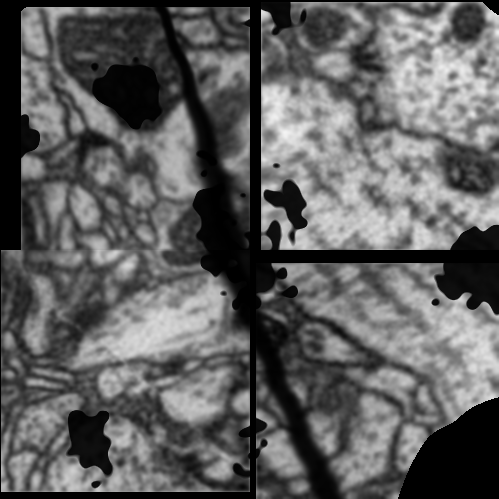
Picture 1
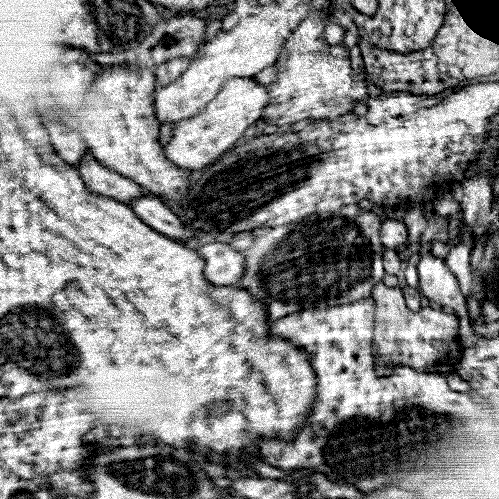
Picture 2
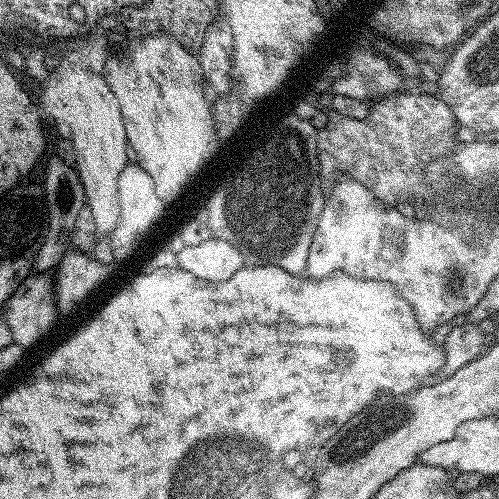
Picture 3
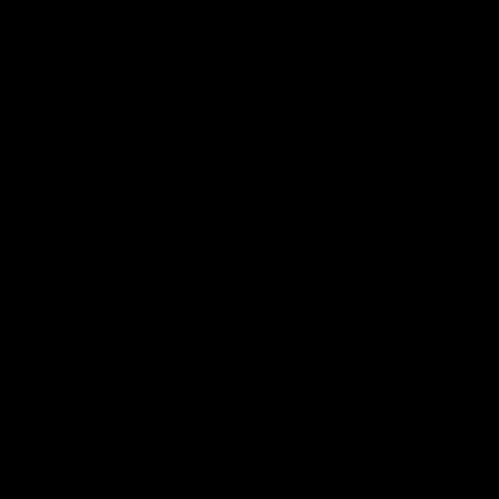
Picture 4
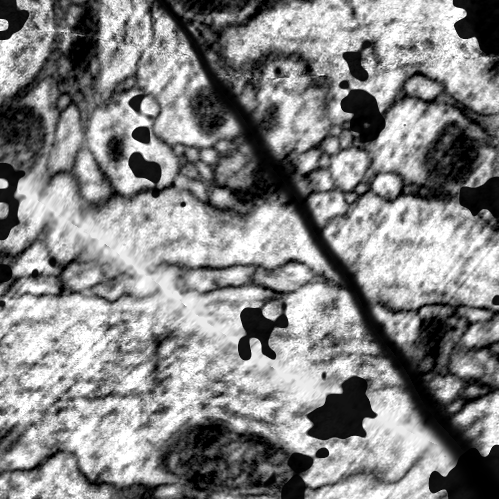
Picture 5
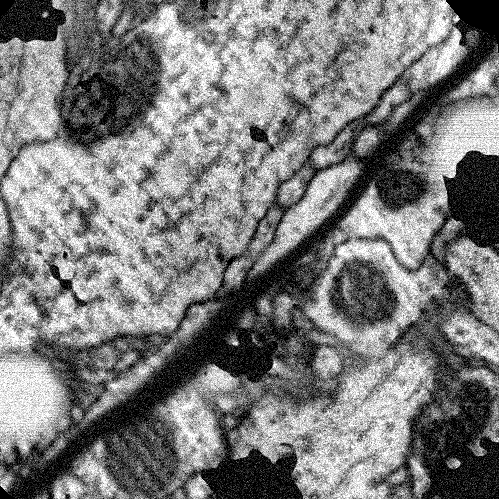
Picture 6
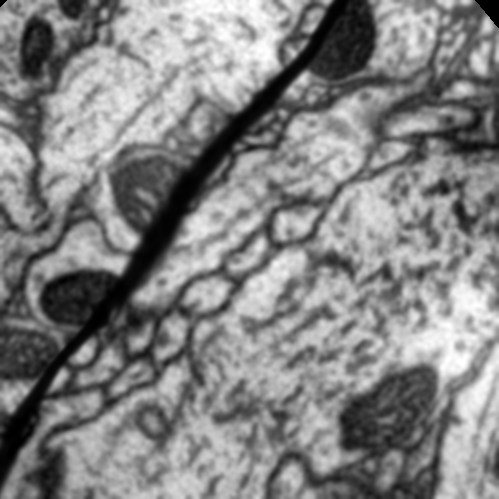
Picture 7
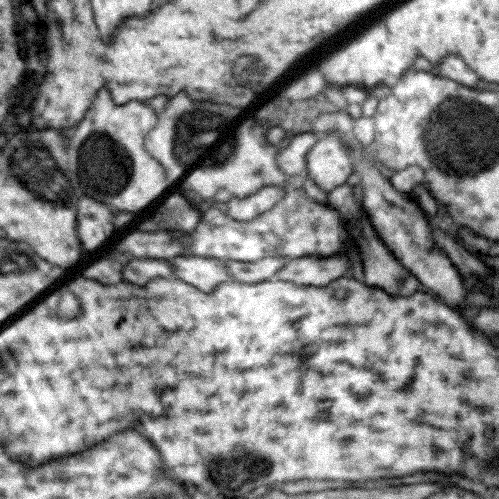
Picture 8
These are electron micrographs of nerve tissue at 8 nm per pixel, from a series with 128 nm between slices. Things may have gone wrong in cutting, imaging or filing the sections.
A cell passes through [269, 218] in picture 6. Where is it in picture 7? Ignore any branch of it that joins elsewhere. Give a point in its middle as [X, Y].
[240, 264]

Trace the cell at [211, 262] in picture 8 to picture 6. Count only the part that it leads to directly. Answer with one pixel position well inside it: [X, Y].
[290, 191]

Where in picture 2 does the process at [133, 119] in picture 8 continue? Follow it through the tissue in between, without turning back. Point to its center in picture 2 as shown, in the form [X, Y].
[239, 104]

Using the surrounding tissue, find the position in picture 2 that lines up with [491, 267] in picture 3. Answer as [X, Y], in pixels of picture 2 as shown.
[384, 471]

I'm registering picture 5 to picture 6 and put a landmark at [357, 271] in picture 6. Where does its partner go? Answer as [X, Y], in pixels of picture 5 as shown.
[198, 129]

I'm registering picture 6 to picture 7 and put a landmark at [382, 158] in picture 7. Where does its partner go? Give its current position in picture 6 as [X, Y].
[136, 360]

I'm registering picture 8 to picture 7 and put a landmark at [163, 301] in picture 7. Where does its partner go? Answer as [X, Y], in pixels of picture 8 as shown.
[145, 243]

